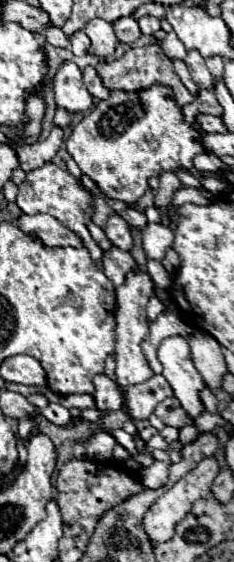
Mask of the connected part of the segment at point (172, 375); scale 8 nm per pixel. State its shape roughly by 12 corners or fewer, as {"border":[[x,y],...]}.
{"border":[[187,338],[159,346],[163,376],[191,418],[203,412],[205,382]]}

